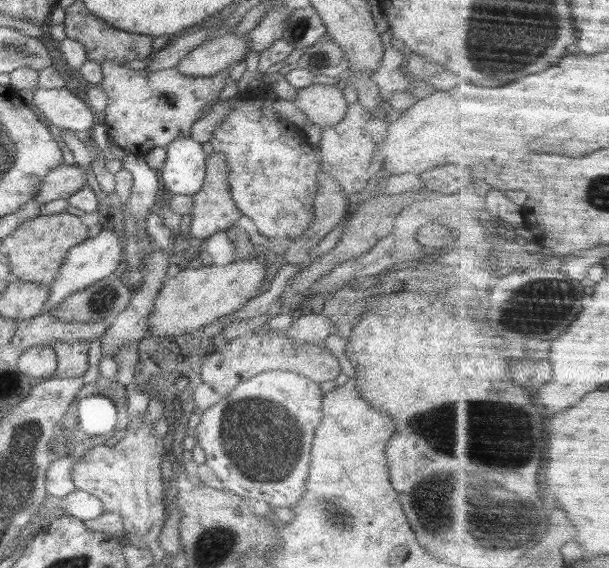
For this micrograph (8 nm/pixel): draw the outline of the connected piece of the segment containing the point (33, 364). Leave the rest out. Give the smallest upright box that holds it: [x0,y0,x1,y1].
[17,345,57,379]

